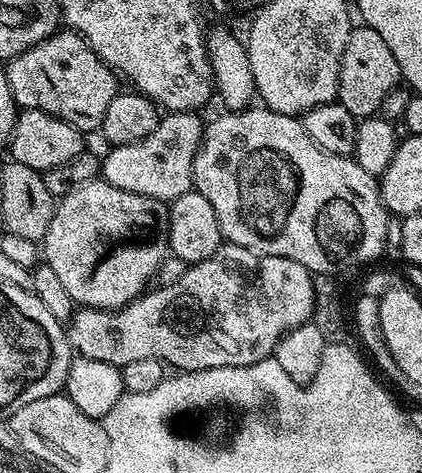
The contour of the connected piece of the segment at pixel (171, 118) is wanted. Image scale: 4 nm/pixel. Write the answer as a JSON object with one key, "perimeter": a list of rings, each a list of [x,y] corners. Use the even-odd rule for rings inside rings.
{"perimeter":[[[169,112],[161,115],[158,126],[154,126],[151,134],[146,134],[142,142],[130,142],[126,146],[109,147],[108,155],[102,160],[102,178],[110,186],[118,186],[118,190],[130,190],[134,194],[149,196],[155,200],[171,202],[193,191],[192,167],[194,158],[204,141],[205,121],[199,120],[196,112]]]}

